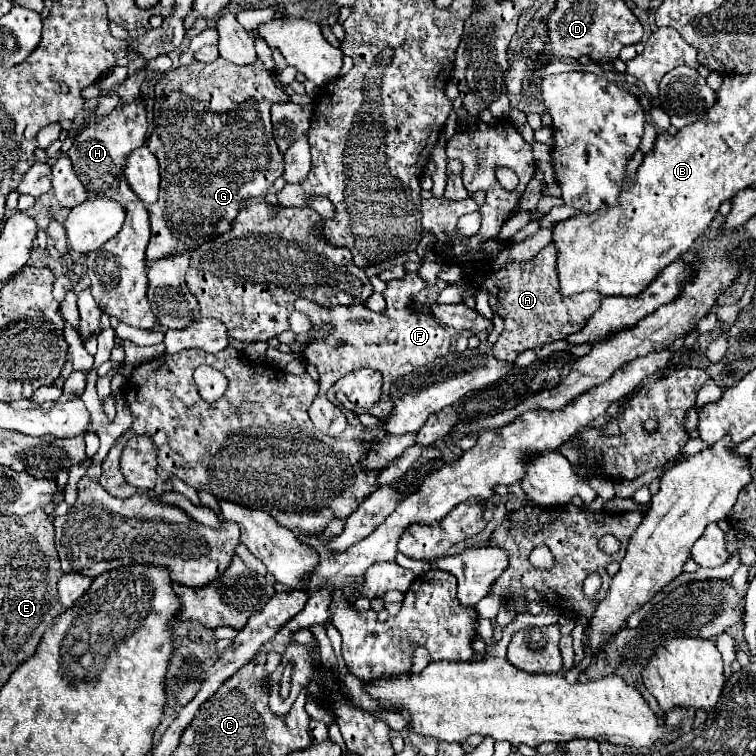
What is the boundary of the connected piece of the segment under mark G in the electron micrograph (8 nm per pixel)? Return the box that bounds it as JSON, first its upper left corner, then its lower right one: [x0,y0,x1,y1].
[146,58,288,268]

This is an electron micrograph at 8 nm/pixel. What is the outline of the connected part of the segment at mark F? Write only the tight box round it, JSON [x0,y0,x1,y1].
[294,272,450,418]

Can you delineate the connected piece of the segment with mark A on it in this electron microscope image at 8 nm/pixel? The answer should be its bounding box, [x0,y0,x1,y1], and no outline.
[468,244,602,360]

